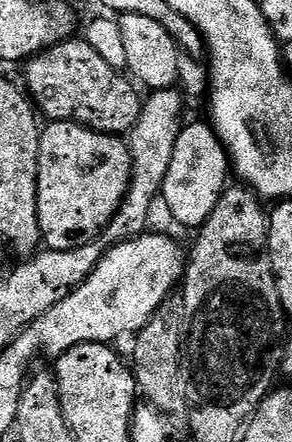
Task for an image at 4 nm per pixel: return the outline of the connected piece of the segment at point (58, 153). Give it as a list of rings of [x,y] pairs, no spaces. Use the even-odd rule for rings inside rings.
[[[76,121],[50,122],[39,134],[37,219],[43,232],[42,244],[57,251],[69,251],[73,247],[91,244],[115,218],[130,186],[131,147],[122,136],[98,133],[96,129],[88,129]]]

